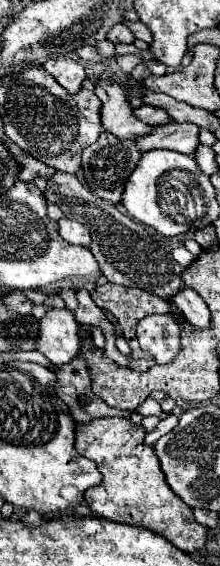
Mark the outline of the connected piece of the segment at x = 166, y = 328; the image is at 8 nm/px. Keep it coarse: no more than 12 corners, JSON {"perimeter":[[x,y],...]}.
{"perimeter":[[153,314],[137,322],[145,372],[179,354],[179,316]]}

